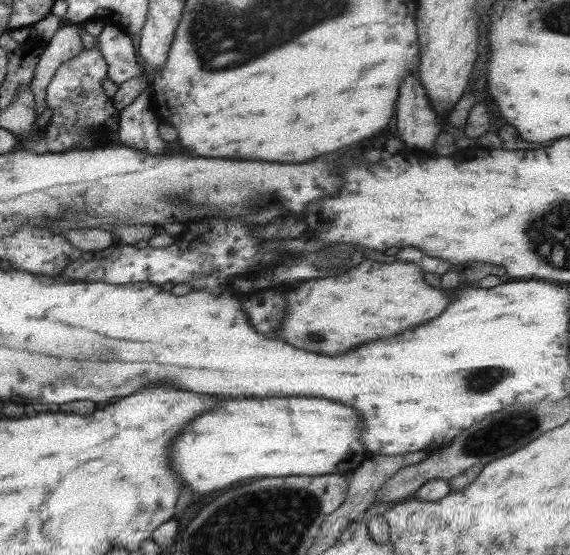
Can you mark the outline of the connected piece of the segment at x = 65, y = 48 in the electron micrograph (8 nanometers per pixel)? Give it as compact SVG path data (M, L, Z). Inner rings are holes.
M62 24L54 36L47 41L44 51L37 61L32 81L29 83L35 103L34 113L37 116L47 107L44 100L45 91L56 70L65 61L80 55L83 50L84 46L80 40L80 27L82 25Z

